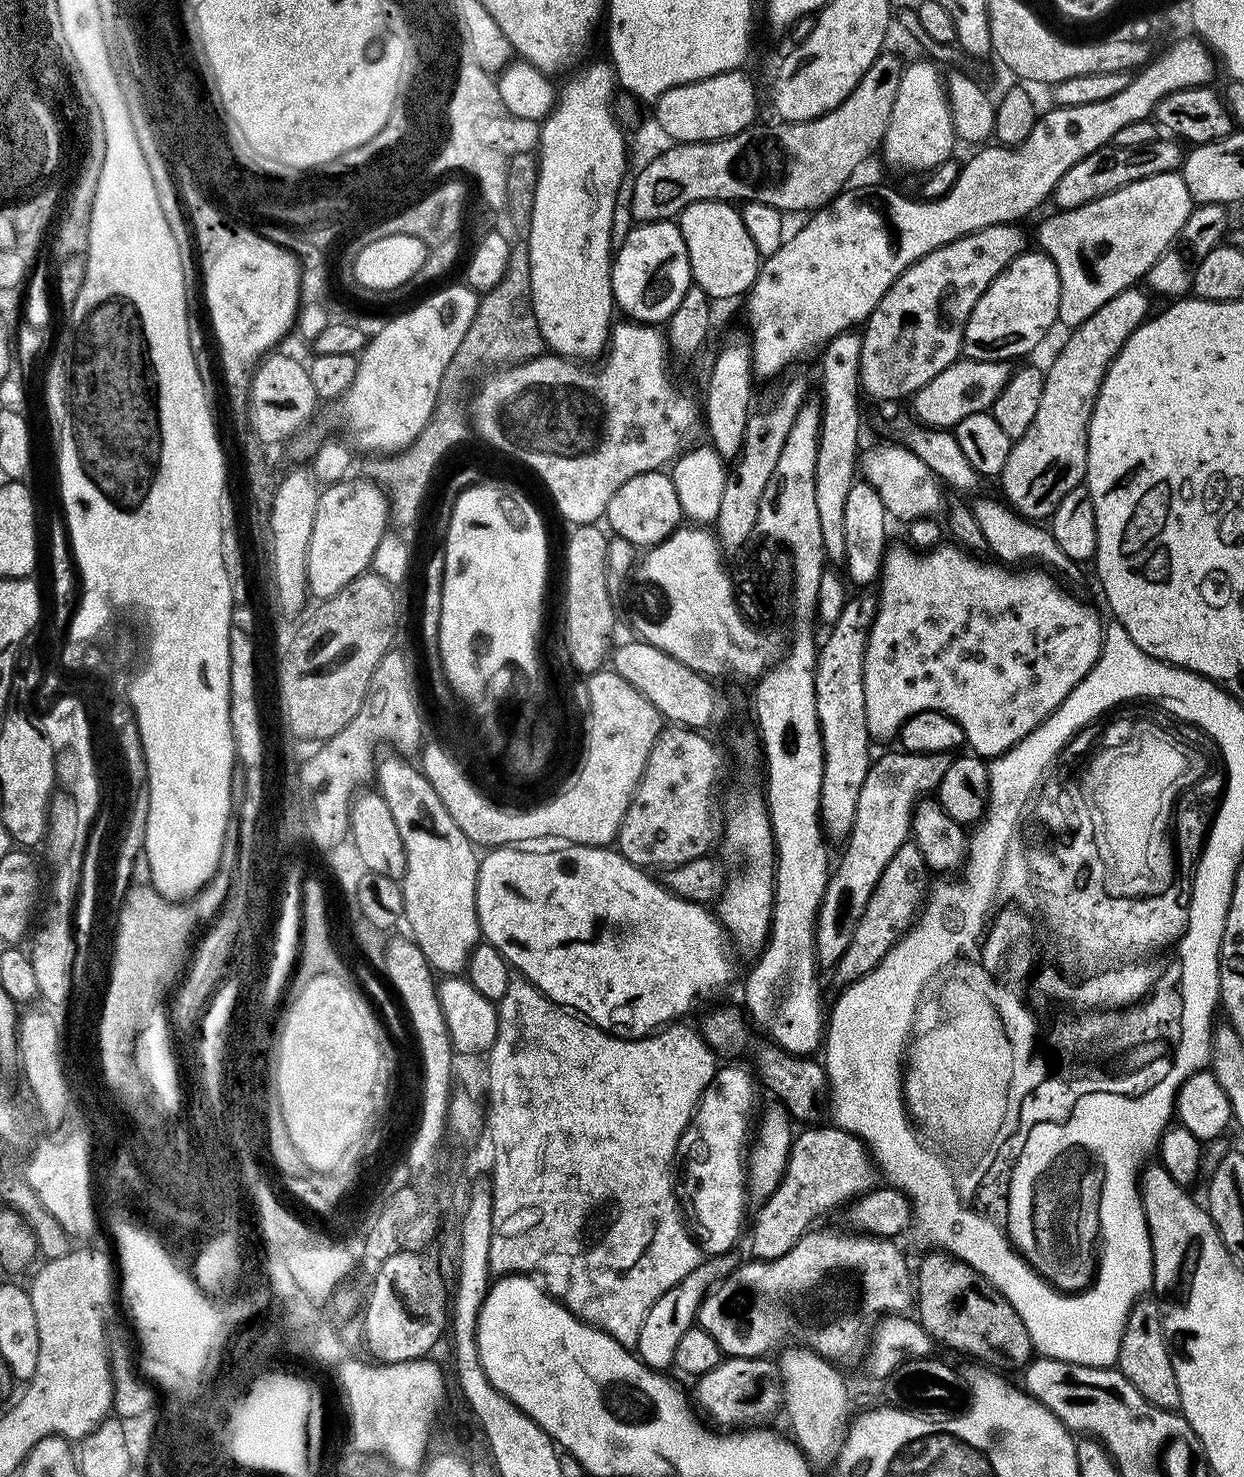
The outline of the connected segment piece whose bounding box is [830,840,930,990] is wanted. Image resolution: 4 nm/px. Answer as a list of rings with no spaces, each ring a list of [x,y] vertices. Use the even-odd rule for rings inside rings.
[[[901,841],[866,902],[866,908],[862,912],[858,926],[855,927],[854,937],[851,938],[845,954],[842,954],[842,958],[831,971],[830,976],[836,989],[843,990],[854,981],[860,980],[866,973],[872,972],[900,936],[912,926],[924,900],[924,886],[928,875],[930,870],[915,841]]]

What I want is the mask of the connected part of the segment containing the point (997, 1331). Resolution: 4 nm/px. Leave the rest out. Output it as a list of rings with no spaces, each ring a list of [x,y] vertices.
[[[928,1250],[924,1257],[920,1260],[920,1269],[915,1269],[915,1284],[914,1284],[914,1316],[919,1320],[920,1324],[926,1330],[926,1334],[930,1334],[932,1339],[936,1341],[937,1345],[948,1348],[954,1348],[958,1352],[966,1352],[970,1356],[978,1356],[979,1361],[1003,1368],[1016,1368],[1016,1370],[1023,1369],[1024,1365],[1029,1360],[1033,1359],[1034,1349],[1030,1342],[1030,1333],[1026,1331],[1026,1326],[1022,1322],[1022,1318],[1018,1318],[1018,1310],[1014,1310],[1014,1306],[1010,1306],[1010,1302],[1006,1302],[1006,1298],[994,1286],[990,1286],[990,1282],[986,1282],[986,1278],[982,1274],[978,1274],[978,1270],[971,1268],[966,1262],[962,1262],[956,1256],[951,1256],[948,1252],[943,1250]]]

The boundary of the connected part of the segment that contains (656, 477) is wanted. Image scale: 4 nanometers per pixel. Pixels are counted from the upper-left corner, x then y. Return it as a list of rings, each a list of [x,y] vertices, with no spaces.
[[[667,471],[647,472],[630,478],[630,482],[618,486],[614,490],[614,498],[610,498],[610,506],[606,513],[607,527],[626,542],[630,542],[637,549],[647,550],[653,548],[682,524],[677,491],[674,482]]]

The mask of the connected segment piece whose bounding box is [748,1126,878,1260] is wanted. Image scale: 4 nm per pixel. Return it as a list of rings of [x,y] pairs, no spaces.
[[[808,1126],[805,1132],[795,1133],[783,1178],[775,1191],[759,1205],[760,1210],[749,1227],[753,1259],[781,1257],[804,1237],[819,1216],[873,1191],[878,1176],[874,1171],[874,1161],[862,1141],[841,1128],[820,1127],[824,1126]]]

